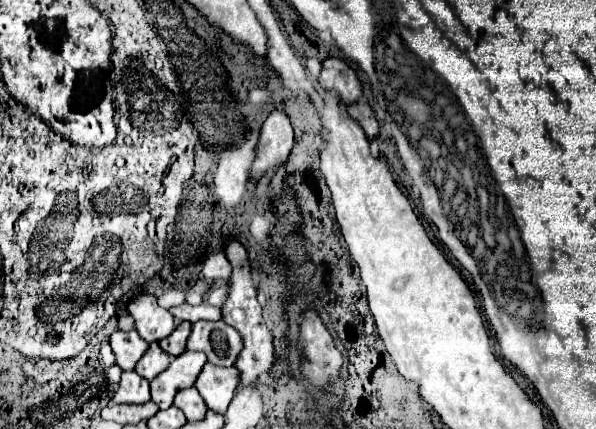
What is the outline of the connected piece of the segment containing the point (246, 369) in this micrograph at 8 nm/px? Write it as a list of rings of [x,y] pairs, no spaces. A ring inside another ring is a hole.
[[[228,233],[224,251],[226,251],[226,259],[232,265],[232,275],[230,275],[230,285],[228,285],[228,297],[222,305],[222,319],[228,325],[232,325],[242,335],[242,341],[244,341],[244,349],[236,359],[236,367],[240,369],[240,385],[238,385],[240,389],[244,385],[252,385],[252,383],[256,385],[260,375],[270,371],[274,363],[274,345],[272,345],[272,333],[268,331],[268,325],[262,317],[262,307],[256,299],[256,287],[252,283],[252,269],[246,261],[244,245],[236,239],[236,235]]]

